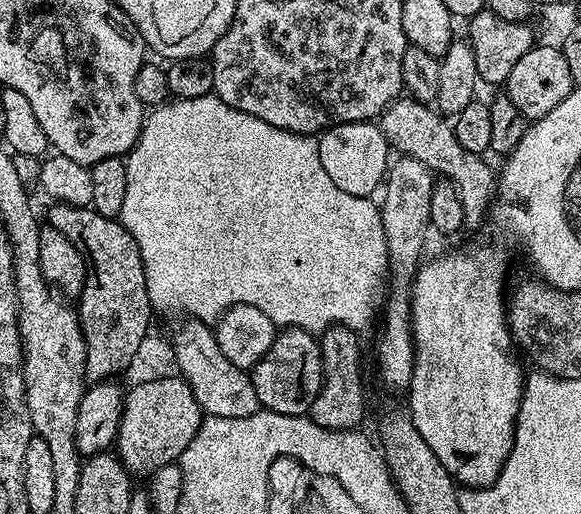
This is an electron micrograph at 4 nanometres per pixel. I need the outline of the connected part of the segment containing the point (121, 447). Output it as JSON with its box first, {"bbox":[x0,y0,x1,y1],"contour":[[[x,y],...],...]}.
{"bbox":[114,374,204,474],"contour":[[[179,374],[131,385],[124,393],[124,409],[114,445],[115,455],[132,474],[151,474],[163,464],[175,464],[198,434],[204,417],[194,398],[194,390],[190,390]]]}

